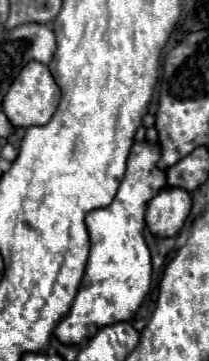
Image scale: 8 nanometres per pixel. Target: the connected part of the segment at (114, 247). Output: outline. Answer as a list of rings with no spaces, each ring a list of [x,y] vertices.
[[[146,141],[134,143],[114,201],[108,207],[88,213],[88,233],[92,239],[88,269],[82,277],[80,291],[74,297],[70,313],[54,329],[54,335],[60,343],[80,345],[82,341],[92,339],[102,327],[130,321],[150,291],[152,263],[142,229],[148,201],[166,185],[166,173],[156,167],[158,159],[158,147],[152,147]]]

